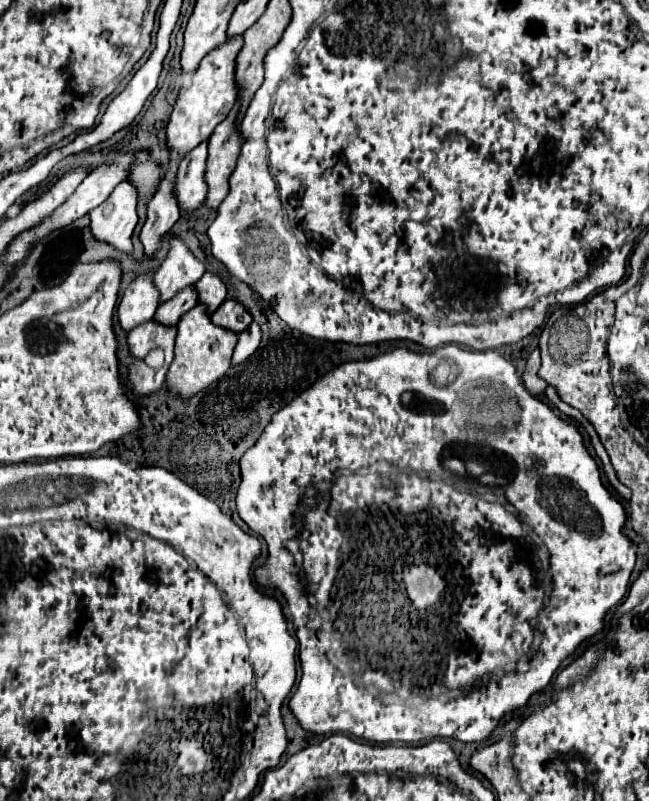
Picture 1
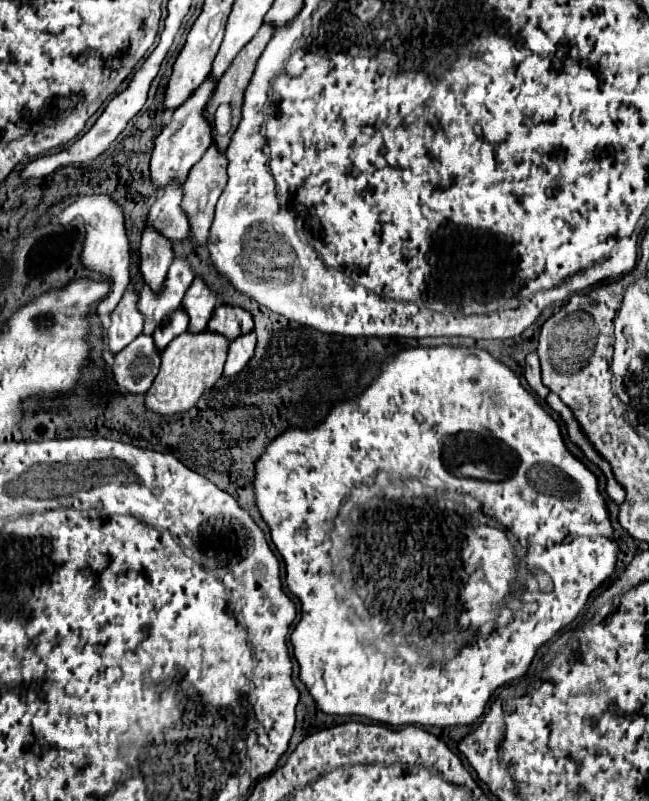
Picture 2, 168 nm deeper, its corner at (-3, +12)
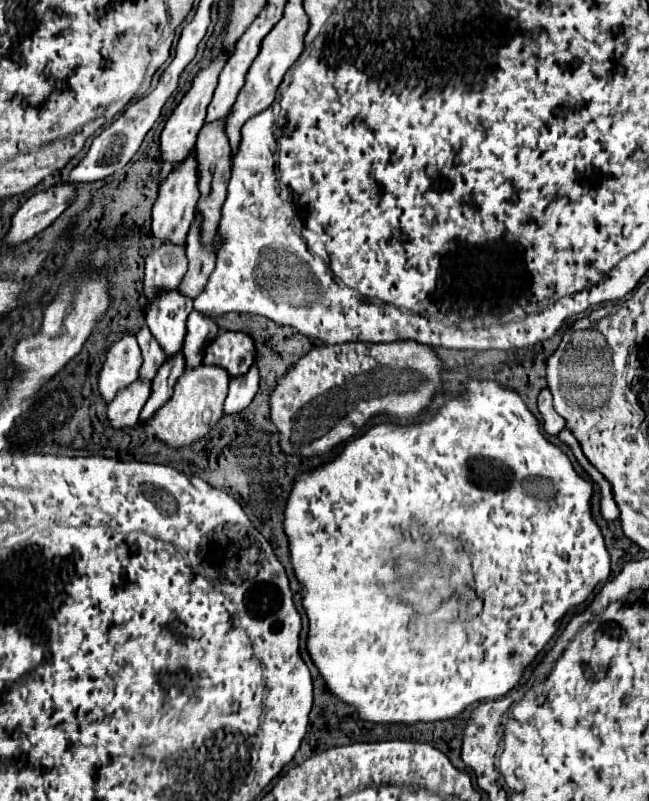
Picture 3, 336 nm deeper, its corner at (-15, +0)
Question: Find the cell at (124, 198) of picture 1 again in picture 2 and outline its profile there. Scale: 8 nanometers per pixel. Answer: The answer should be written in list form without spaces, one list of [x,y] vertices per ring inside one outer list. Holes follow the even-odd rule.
[[[91,194],[91,196],[83,196],[83,200],[71,204],[59,218],[59,224],[69,224],[75,218],[83,218],[85,224],[85,244],[83,244],[83,252],[81,252],[81,262],[97,272],[107,274],[107,278],[111,280],[111,292],[109,296],[103,300],[103,304],[99,302],[97,312],[99,314],[111,314],[113,308],[117,306],[117,302],[123,296],[123,290],[129,284],[129,266],[131,266],[131,256],[129,256],[129,238],[127,238],[127,230],[125,230],[125,214],[121,210],[121,206],[117,204],[117,200],[109,194]]]

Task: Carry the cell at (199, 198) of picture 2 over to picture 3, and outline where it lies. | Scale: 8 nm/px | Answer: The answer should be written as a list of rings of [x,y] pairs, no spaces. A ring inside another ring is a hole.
[[[195,216],[189,236],[187,236],[187,272],[179,284],[179,292],[187,298],[197,298],[199,292],[205,288],[209,274],[215,268],[215,252],[213,252],[213,244],[211,246],[201,246],[199,242],[199,226],[201,226],[201,218]]]

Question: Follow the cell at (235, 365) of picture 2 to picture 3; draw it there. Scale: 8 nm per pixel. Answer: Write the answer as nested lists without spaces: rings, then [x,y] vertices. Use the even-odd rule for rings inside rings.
[[[251,366],[247,376],[237,376],[235,380],[229,382],[229,394],[225,398],[223,412],[237,414],[243,408],[247,408],[247,404],[251,404],[253,396],[257,394],[257,388],[259,388],[259,372],[255,366]]]

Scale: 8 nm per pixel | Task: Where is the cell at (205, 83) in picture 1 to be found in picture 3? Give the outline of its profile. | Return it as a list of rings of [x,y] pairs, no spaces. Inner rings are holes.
[[[191,152],[191,156],[179,164],[179,168],[175,168],[161,184],[159,188],[159,198],[153,206],[153,222],[151,222],[151,232],[153,238],[161,244],[175,244],[175,246],[185,246],[185,238],[191,226],[191,220],[195,218],[195,206],[197,206],[197,198],[199,198],[199,190],[197,190],[197,162],[195,162],[195,152]]]

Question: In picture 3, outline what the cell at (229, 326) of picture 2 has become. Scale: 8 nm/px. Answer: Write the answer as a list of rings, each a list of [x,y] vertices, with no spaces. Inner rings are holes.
[[[223,332],[205,350],[203,364],[227,370],[231,378],[249,372],[255,360],[253,340],[243,332]]]

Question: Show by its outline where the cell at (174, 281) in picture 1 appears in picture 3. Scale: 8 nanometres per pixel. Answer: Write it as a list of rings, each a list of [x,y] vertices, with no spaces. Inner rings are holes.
[[[145,326],[137,332],[137,342],[139,342],[141,354],[143,354],[143,364],[141,364],[141,370],[139,370],[139,378],[141,380],[153,380],[155,372],[159,370],[159,366],[165,360],[165,354]]]

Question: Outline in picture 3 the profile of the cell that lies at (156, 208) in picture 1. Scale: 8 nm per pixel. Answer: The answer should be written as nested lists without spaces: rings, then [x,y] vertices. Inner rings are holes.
[[[173,290],[159,294],[147,312],[145,324],[159,342],[159,346],[163,348],[167,360],[175,356],[175,352],[179,352],[183,346],[187,330],[185,322],[191,310],[193,310],[193,300]]]

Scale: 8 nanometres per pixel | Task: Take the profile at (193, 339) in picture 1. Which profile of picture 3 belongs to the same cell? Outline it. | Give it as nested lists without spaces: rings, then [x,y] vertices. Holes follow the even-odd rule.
[[[201,364],[195,370],[185,370],[175,384],[171,400],[155,412],[155,416],[149,420],[149,426],[155,430],[155,436],[171,448],[191,446],[195,440],[205,438],[223,416],[223,400],[227,396],[227,386],[229,376],[223,368]]]

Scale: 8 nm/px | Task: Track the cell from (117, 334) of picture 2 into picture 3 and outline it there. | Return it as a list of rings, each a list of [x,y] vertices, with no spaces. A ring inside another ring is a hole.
[[[131,334],[123,336],[109,348],[99,372],[99,392],[105,402],[111,402],[119,390],[137,380],[141,362],[143,358],[139,352],[139,344]]]

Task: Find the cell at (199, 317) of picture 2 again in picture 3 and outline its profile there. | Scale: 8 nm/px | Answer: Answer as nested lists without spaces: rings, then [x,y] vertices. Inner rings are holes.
[[[193,310],[187,320],[187,336],[183,344],[185,368],[197,368],[197,364],[203,360],[207,344],[211,344],[215,336],[217,336],[217,324]]]

